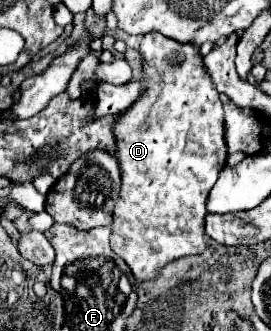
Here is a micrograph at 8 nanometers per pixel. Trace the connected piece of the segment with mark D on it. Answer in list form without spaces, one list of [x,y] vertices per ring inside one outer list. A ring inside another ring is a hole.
[[[146,33],[140,53],[146,63],[142,83],[148,89],[116,121],[118,125],[114,125],[114,135],[118,139],[116,159],[122,169],[122,191],[114,207],[114,233],[110,243],[114,253],[128,263],[136,281],[150,281],[170,261],[200,255],[206,249],[206,199],[218,179],[220,169],[226,165],[228,151],[224,143],[222,103],[198,49],[190,43],[182,45],[162,33]]]

